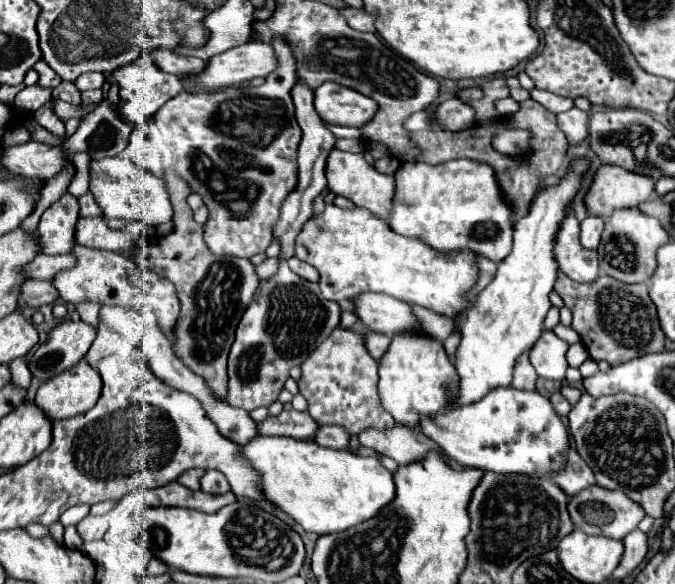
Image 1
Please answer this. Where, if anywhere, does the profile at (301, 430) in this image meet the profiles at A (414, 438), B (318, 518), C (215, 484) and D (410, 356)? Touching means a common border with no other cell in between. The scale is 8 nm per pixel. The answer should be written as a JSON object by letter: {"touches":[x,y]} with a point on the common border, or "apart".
{"A":"apart","B":{"touches":[288,436]},"C":"apart","D":"apart"}

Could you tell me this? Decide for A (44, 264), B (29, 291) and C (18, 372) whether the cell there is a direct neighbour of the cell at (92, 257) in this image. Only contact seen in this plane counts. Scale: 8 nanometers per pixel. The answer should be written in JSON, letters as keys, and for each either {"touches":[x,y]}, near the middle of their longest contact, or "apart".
{"A":{"touches":[65,266]},"B":{"touches":[54,287]},"C":"apart"}

